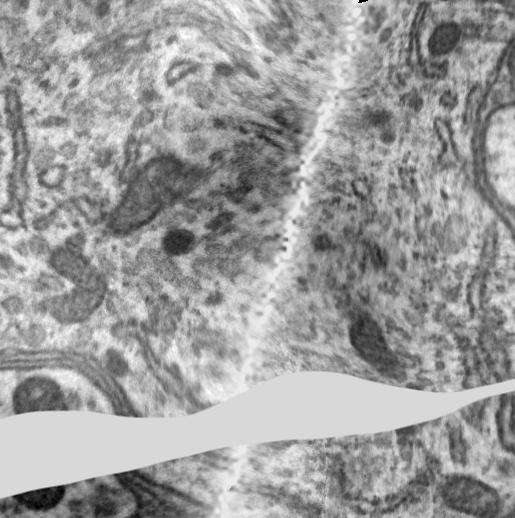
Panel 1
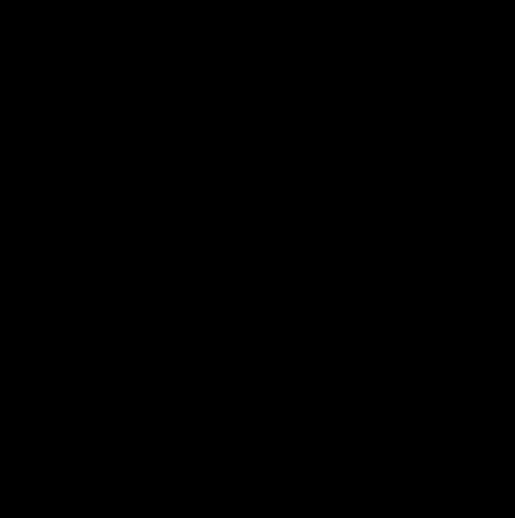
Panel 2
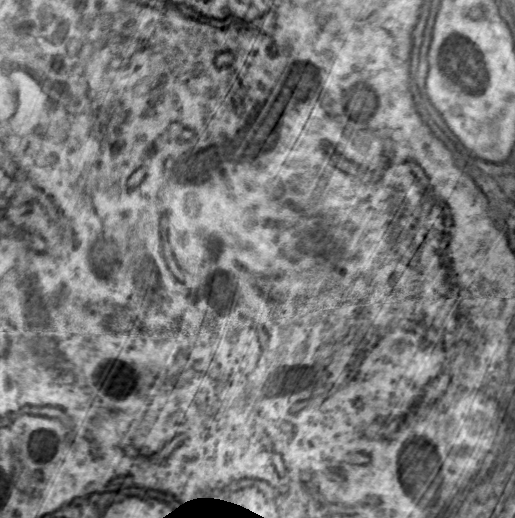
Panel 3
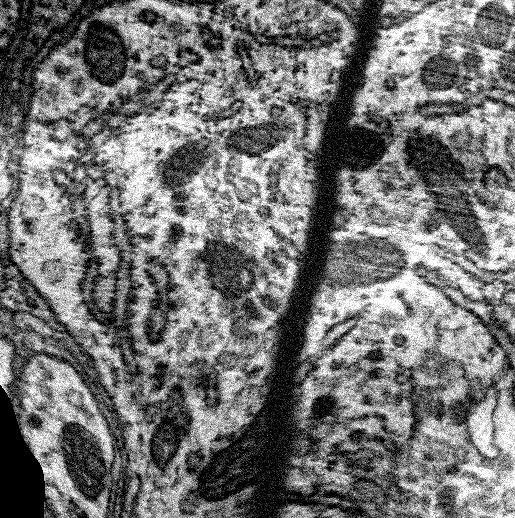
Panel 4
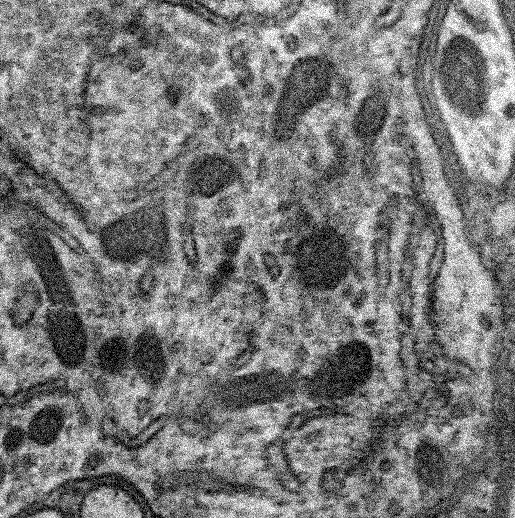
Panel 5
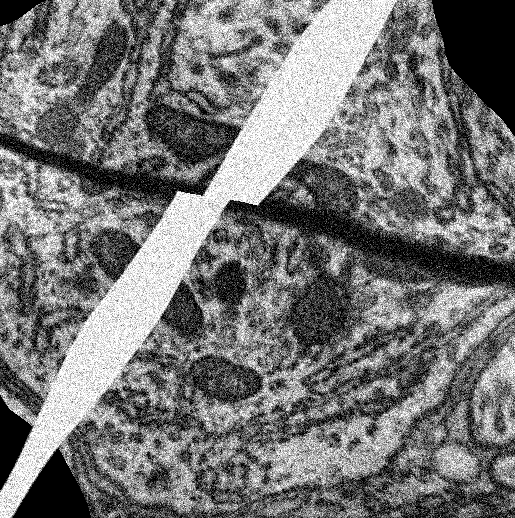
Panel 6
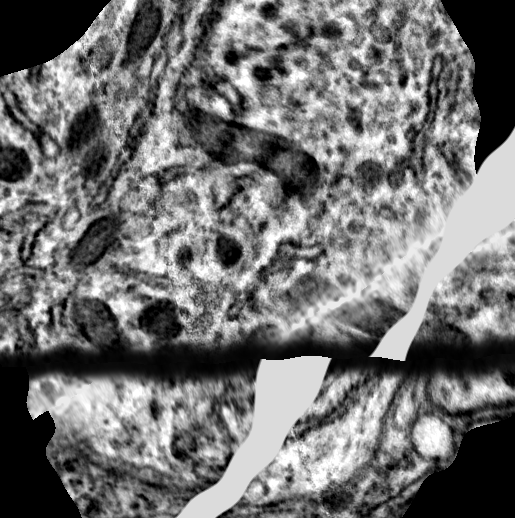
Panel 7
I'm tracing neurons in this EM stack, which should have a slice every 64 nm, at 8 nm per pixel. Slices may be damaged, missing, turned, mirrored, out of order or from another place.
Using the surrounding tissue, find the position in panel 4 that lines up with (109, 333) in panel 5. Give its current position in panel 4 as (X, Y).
(373, 168)

